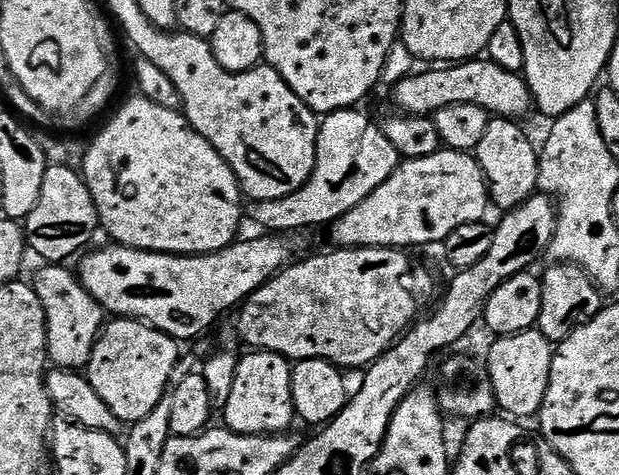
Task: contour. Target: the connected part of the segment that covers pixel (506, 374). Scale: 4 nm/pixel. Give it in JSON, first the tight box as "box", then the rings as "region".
{"box":[488,330,555,418],"region":[[[537,330],[495,339],[488,357],[488,367],[497,407],[503,408],[506,411],[503,413],[507,417],[530,416],[534,418],[541,412],[548,390],[555,351],[555,345]]]}

